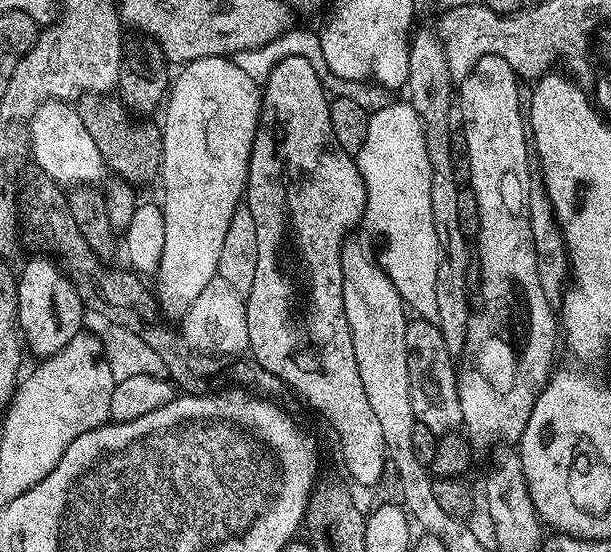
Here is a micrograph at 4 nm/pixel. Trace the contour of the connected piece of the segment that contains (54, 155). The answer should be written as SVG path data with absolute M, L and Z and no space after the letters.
M44 100L35 107L29 118L29 146L33 151L33 162L40 166L42 173L59 183L64 188L80 187L82 184L94 184L105 175L105 163L101 152L97 152L97 144L93 144L93 136L83 123L82 113L74 110L74 105L58 100Z

